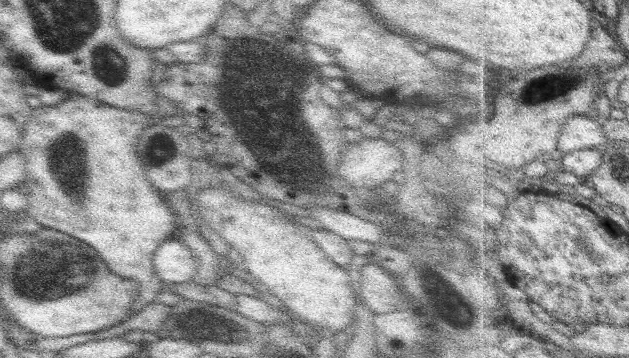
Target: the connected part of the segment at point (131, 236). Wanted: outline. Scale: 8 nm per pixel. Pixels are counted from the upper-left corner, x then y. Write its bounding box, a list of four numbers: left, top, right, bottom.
[20,94,179,318]

